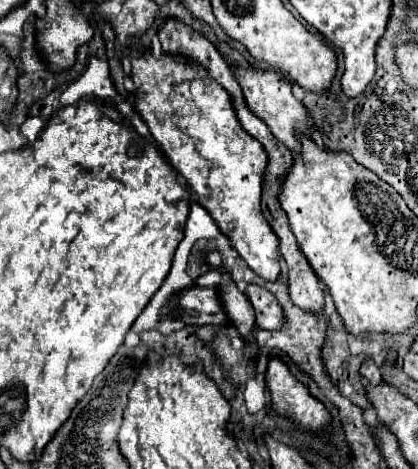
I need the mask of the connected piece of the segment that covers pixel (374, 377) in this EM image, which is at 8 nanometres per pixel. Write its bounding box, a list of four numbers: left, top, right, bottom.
[361,360,381,386]

